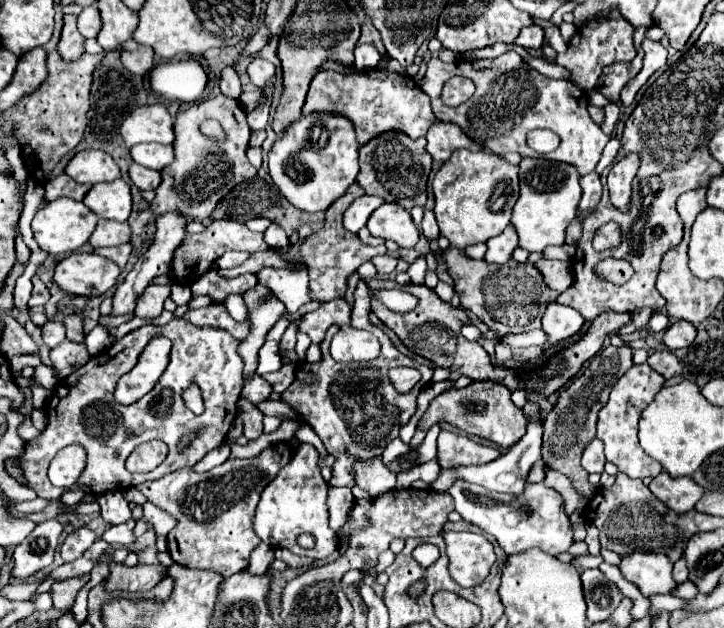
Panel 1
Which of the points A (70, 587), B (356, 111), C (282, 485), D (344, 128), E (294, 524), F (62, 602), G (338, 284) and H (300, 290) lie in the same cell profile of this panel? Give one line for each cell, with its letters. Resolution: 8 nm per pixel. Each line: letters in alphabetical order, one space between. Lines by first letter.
A F
B
C E
D
G
H

